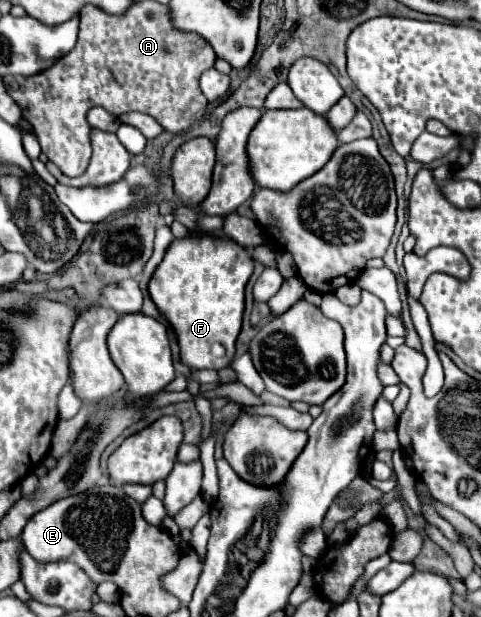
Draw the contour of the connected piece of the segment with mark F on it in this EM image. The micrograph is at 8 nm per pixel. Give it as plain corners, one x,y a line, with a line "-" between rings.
204,233
200,237
176,239
168,247
164,259
160,261
148,283
148,293
158,311
162,313
162,317
170,323
170,327
176,333
176,341
180,347
180,363
184,363
190,369
216,369
216,371
230,365
236,351
234,349
236,337
242,327
244,287
252,271
254,271
254,261
250,259
248,251
232,239

